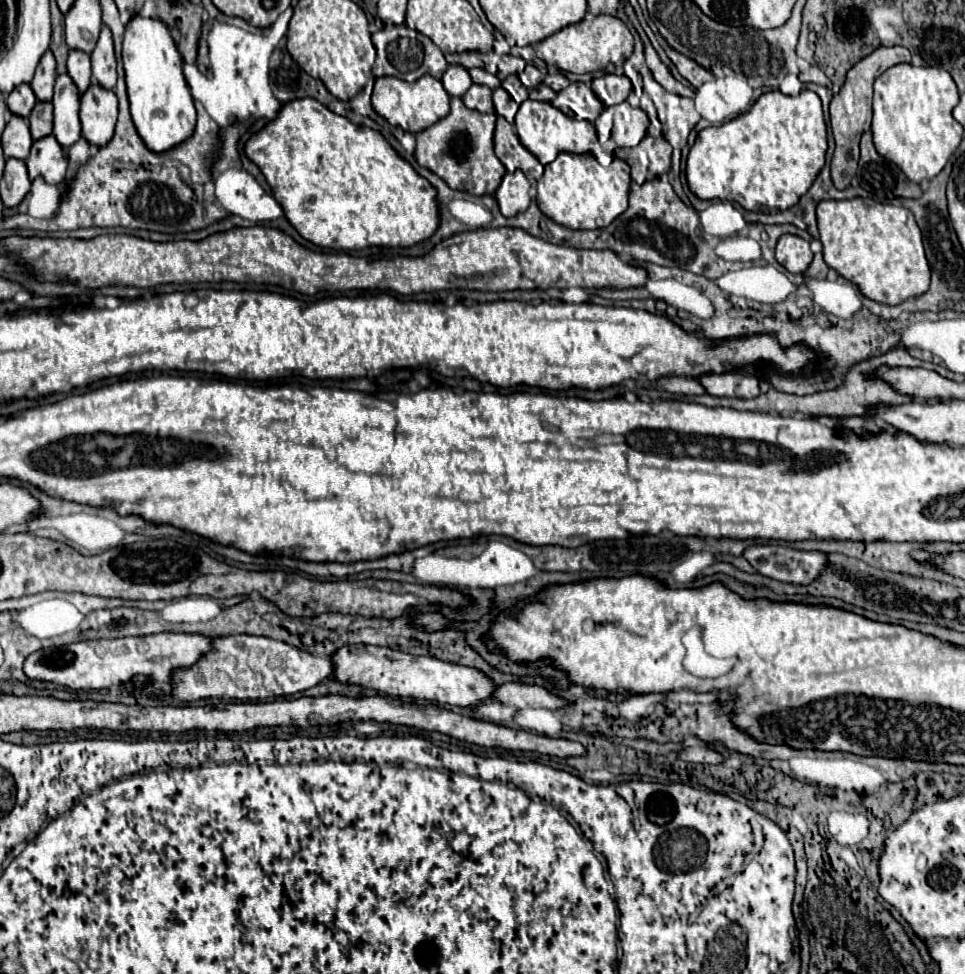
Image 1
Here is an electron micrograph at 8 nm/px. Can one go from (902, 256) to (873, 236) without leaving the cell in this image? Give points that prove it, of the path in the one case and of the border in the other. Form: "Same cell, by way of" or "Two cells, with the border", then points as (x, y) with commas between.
Same cell, by way of (906, 249)

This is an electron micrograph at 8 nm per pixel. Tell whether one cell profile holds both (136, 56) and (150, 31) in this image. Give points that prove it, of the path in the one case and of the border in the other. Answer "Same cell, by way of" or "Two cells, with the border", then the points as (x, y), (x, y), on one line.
Same cell, by way of (145, 44)

